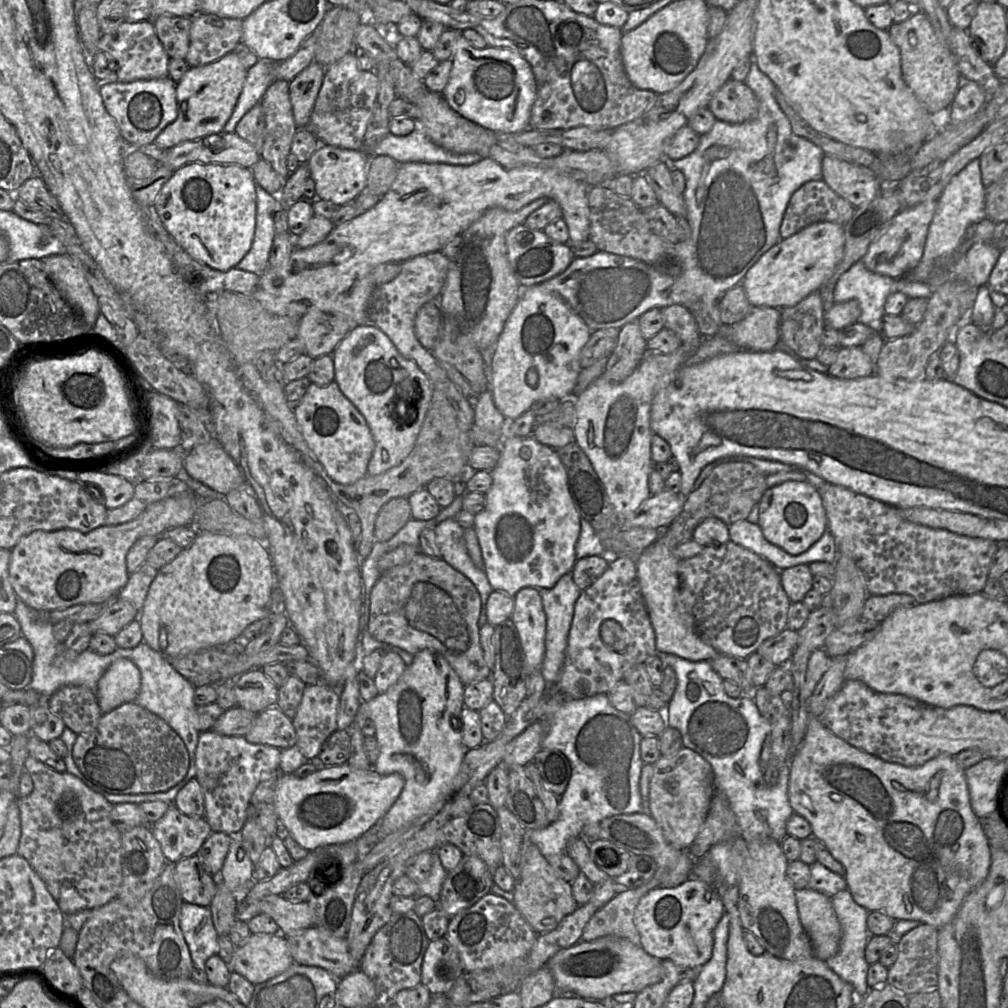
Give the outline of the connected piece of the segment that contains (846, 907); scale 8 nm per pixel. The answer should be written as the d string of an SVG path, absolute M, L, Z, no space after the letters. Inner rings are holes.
M847 888L832 896L831 901L842 927L842 938L838 953L829 958L826 964L843 981L853 986L857 1000L864 999L871 989L867 984L867 973L870 965L865 960L865 948L869 940L867 930L869 911L855 902Z

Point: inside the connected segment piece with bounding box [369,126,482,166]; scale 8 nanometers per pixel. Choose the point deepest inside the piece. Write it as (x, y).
(415, 147)

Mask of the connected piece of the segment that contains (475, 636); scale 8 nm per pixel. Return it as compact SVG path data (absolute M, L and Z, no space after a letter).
M419 552L410 562L394 566L380 575L371 591L368 631L377 641L399 647L412 655L424 649L442 655L466 686L485 679L492 681L492 670L486 663L480 642L480 611L480 594L471 580L442 558Z

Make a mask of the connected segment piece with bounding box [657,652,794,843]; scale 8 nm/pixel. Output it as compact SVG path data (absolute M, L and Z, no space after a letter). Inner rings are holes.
M657 653L664 666L670 665L677 677L676 690L666 709L667 726L677 729L682 737L683 747L689 748L702 756L711 766L715 778L715 791L727 798L734 812L740 829L740 836L746 842L765 842L774 840L781 843L788 835L786 823L794 814L788 797L790 763L779 768L775 785L768 786L760 767L760 754L766 736L772 725L759 713L752 693L738 698L729 697L723 688L723 679L713 669L710 661L690 661L670 653Z

